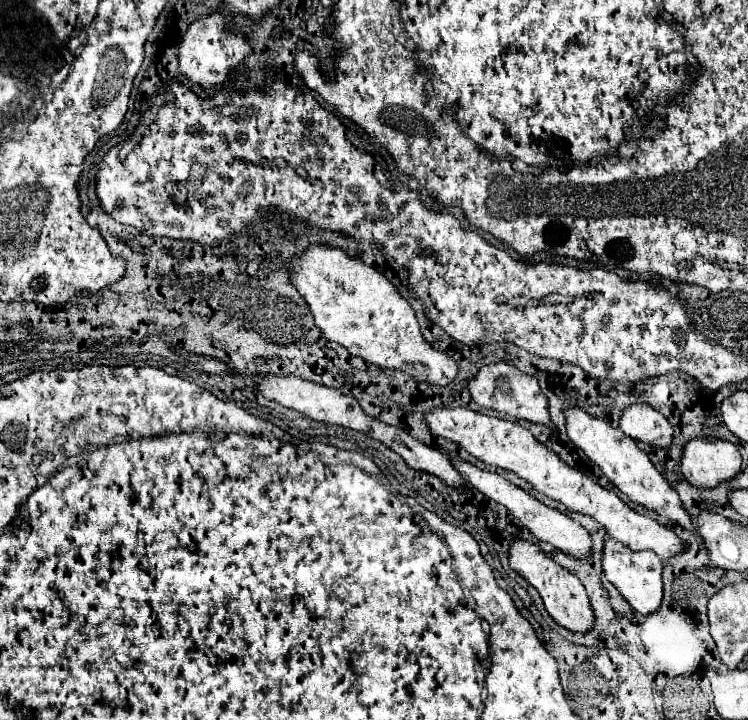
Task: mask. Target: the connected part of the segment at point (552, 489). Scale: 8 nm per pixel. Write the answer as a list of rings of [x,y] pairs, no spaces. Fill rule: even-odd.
[[[468,407],[430,409],[424,413],[424,421],[430,427],[434,437],[444,437],[444,439],[454,441],[456,445],[460,445],[462,449],[466,449],[468,453],[472,453],[476,459],[484,461],[486,465],[494,465],[504,471],[516,473],[520,479],[528,481],[538,493],[566,505],[568,511],[590,515],[606,529],[606,533],[612,539],[628,545],[632,551],[650,549],[658,557],[670,559],[684,549],[682,539],[678,539],[678,535],[672,529],[660,525],[658,521],[654,521],[650,517],[636,513],[616,493],[600,487],[596,481],[592,481],[578,469],[568,467],[556,453],[548,451],[542,443],[538,443],[534,439],[534,435],[528,429],[524,429],[516,421],[488,417],[484,413],[476,413]]]

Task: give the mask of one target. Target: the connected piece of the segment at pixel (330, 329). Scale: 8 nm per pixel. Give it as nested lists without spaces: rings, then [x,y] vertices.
[[[310,245],[300,257],[292,259],[290,265],[294,269],[290,275],[292,283],[300,291],[300,295],[306,299],[306,303],[310,305],[316,325],[322,329],[328,341],[344,345],[352,355],[358,355],[368,363],[374,363],[384,369],[408,373],[416,381],[426,381],[430,385],[444,387],[456,379],[458,363],[450,355],[432,347],[424,339],[412,307],[378,269],[368,267],[360,259],[348,257],[344,251],[330,247],[330,245]]]

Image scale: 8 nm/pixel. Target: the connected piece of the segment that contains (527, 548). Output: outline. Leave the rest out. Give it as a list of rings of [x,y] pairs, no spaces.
[[[514,541],[510,547],[510,567],[514,571],[518,571],[540,593],[546,611],[558,625],[566,627],[572,633],[592,631],[594,611],[592,611],[584,585],[580,583],[580,579],[576,575],[564,571],[558,563],[554,563],[548,555],[544,555],[544,551],[538,545],[528,543],[528,541]]]

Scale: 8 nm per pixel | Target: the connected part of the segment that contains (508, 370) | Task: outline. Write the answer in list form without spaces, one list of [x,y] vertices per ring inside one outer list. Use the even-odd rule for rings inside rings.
[[[508,363],[484,365],[478,371],[478,375],[468,383],[468,389],[470,389],[472,399],[482,407],[488,407],[488,409],[494,409],[498,413],[506,413],[510,417],[526,419],[530,423],[538,423],[538,425],[546,425],[546,427],[554,429],[554,423],[552,423],[550,413],[548,413],[548,399],[540,391],[538,381],[534,377],[522,373],[514,365],[508,365]]]

